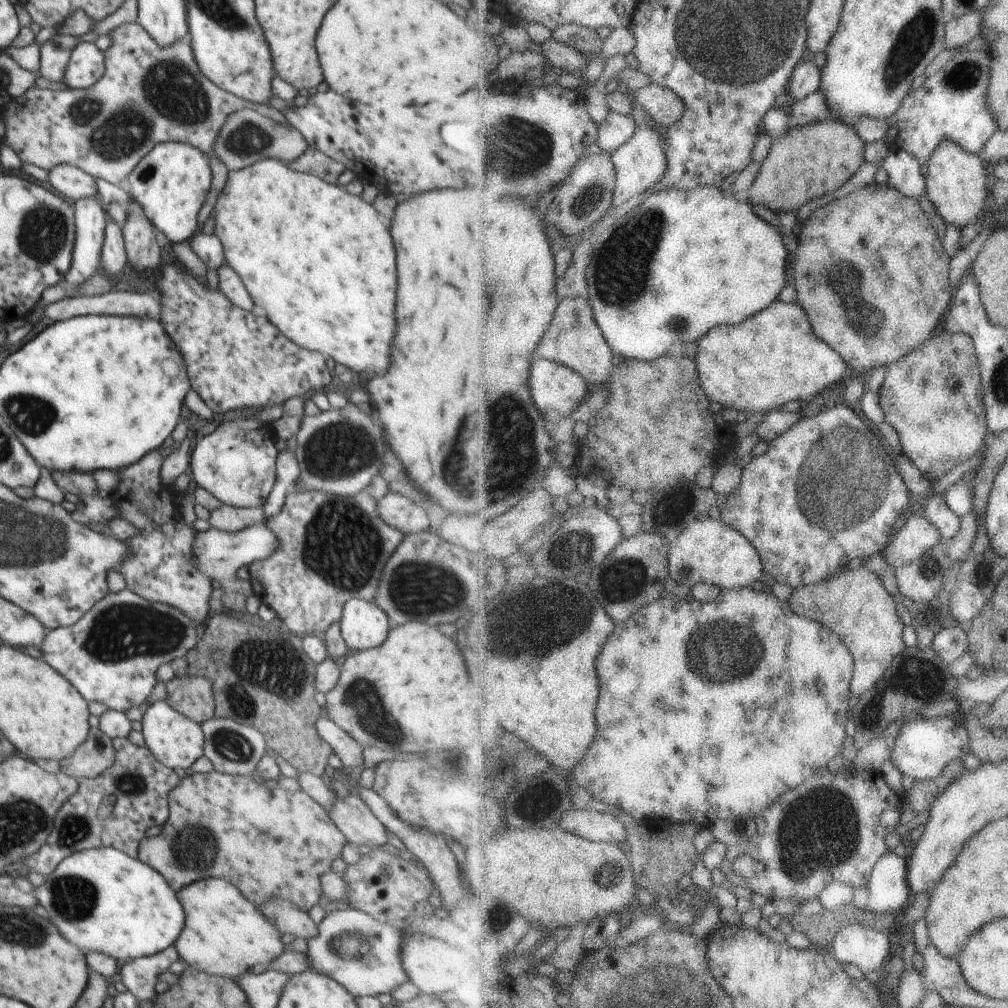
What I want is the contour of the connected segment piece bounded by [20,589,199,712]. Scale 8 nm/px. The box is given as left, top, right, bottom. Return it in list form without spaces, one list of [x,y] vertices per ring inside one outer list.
[[[124,589],[117,593],[108,593],[104,598],[100,599],[76,624],[69,627],[58,627],[55,629],[49,629],[46,632],[45,638],[40,644],[40,647],[28,646],[27,648],[20,648],[22,652],[32,656],[32,658],[42,659],[48,666],[51,666],[60,676],[63,676],[72,686],[80,692],[87,702],[102,702],[106,704],[108,709],[126,712],[129,707],[139,707],[142,702],[146,701],[146,698],[152,694],[154,686],[156,686],[156,670],[160,668],[161,664],[171,663],[174,658],[185,656],[185,654],[194,648],[197,643],[198,632],[196,630],[196,622],[182,614],[180,610],[160,602],[150,602],[137,594],[134,594],[131,590]]]

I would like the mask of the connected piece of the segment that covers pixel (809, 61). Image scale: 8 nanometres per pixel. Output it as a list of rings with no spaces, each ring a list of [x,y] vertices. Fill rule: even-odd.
[[[810,56],[800,63],[790,86],[789,95],[792,99],[796,102],[803,101],[818,92],[822,86],[822,80],[824,80],[822,70],[823,68],[820,68]]]

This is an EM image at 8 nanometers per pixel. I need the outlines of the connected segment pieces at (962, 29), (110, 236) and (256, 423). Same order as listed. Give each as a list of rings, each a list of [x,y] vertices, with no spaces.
[[[982,9],[976,10],[947,22],[946,43],[948,49],[964,50],[975,45],[975,39],[980,33],[980,22],[982,22]]]
[[[110,218],[106,224],[100,255],[101,271],[106,270],[106,273],[115,279],[115,274],[118,274],[126,266],[126,263],[128,263],[128,255],[126,254],[122,228]]]
[[[241,417],[234,421],[223,421],[216,430],[200,437],[196,447],[190,456],[190,467],[197,486],[204,488],[215,496],[221,503],[246,508],[258,508],[263,506],[276,482],[276,458],[278,458],[278,448],[276,448],[277,436],[272,430],[271,424],[262,422],[260,418]]]

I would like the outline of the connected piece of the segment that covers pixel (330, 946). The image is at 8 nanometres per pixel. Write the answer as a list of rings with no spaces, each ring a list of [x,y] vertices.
[[[332,910],[318,925],[319,932],[316,938],[310,938],[307,940],[306,956],[308,956],[308,966],[310,971],[316,972],[316,974],[322,974],[322,976],[328,976],[332,978],[334,982],[338,982],[340,986],[344,986],[352,996],[358,998],[359,996],[378,996],[378,994],[392,994],[400,984],[408,982],[408,974],[404,972],[402,968],[402,958],[400,958],[400,952],[392,946],[390,942],[390,936],[388,932],[384,934],[384,944],[380,946],[374,946],[372,954],[370,954],[370,946],[366,941],[366,938],[360,936],[360,910]]]

